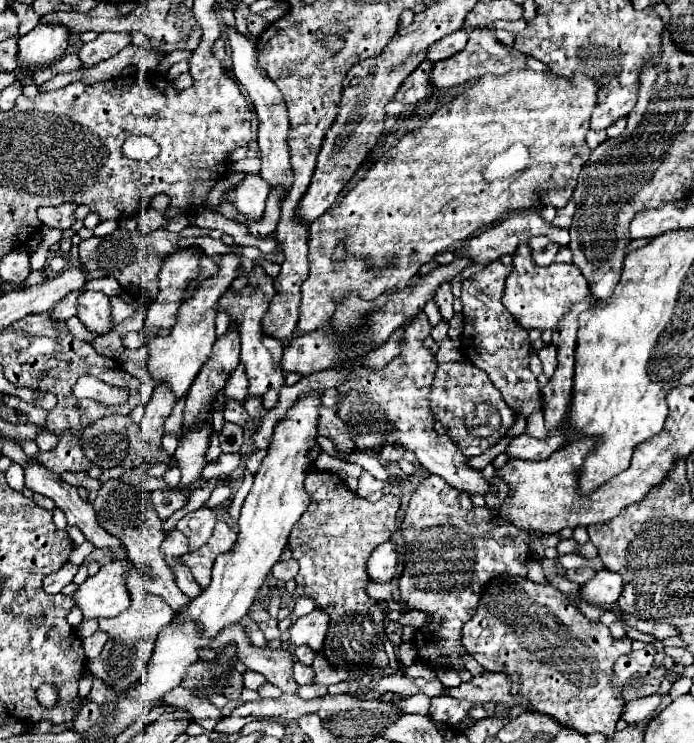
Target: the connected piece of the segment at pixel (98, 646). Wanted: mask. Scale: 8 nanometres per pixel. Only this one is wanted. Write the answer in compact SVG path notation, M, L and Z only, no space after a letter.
M97 631L95 635L83 639L83 649L85 649L85 655L89 661L101 655L105 641L107 641L107 633L103 633L103 631Z

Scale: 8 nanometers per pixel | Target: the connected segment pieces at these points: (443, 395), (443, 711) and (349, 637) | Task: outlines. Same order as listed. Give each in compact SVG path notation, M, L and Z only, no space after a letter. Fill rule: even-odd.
M467 359L443 363L437 369L429 401L435 421L441 421L445 425L447 435L459 445L465 457L481 455L487 447L495 445L505 435L505 431L515 423L513 411L505 405L501 393L495 389L491 379L487 379L487 373L469 363Z
M441 695L441 697L433 697L431 699L431 707L429 707L429 715L435 721L441 723L449 723L449 725L457 725L461 723L467 713L471 709L471 703L467 701L459 701L459 699L451 699L449 695Z
M311 471L305 477L305 491L311 503L289 535L289 549L293 559L299 563L299 589L295 589L291 597L295 601L309 597L331 617L327 637L329 641L333 639L335 647L343 653L323 655L331 667L349 669L351 679L361 679L369 673L381 673L389 667L385 647L377 647L385 635L387 615L381 603L367 595L367 585L371 583L367 561L373 549L391 539L391 535L397 531L397 513L401 503L395 495L383 495L379 501L369 503L367 499L353 493L337 473L329 471ZM351 641L359 643L359 649L347 647ZM373 645L377 653L365 653Z

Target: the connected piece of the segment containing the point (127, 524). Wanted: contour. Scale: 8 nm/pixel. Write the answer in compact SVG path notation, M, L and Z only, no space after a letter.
M171 459L171 463L155 463L149 471L141 471L141 469L133 469L131 473L127 473L125 477L121 479L111 479L107 481L99 491L97 491L97 499L93 501L93 507L95 507L95 513L97 513L97 521L99 525L109 533L109 535L115 535L129 559L133 559L141 569L143 567L149 567L151 569L151 575L153 579L147 579L145 581L145 589L153 595L159 595L165 599L165 603L173 609L173 611L179 611L185 603L189 603L191 599L177 587L175 579L173 579L173 573L171 569L167 567L165 559L163 559L163 553L161 553L161 543L165 539L165 533L161 531L161 519L159 515L155 513L153 509L153 503L149 499L149 491L145 491L141 487L141 477L143 475L151 475L151 477L163 477L171 467L177 467L175 459Z

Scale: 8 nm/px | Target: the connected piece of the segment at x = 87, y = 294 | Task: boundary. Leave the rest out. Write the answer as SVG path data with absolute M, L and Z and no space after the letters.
M83 291L79 295L79 319L87 329L103 335L111 331L111 305L109 297L101 291Z

